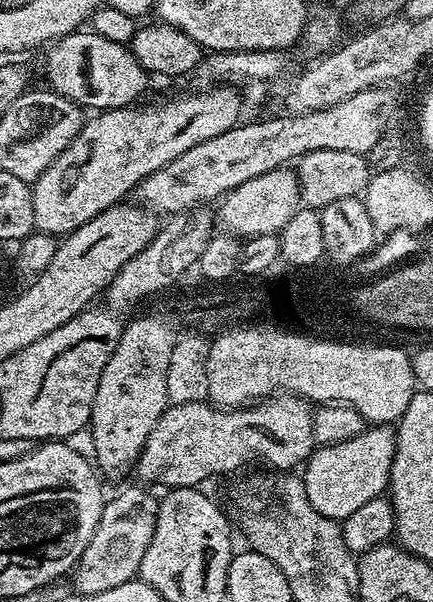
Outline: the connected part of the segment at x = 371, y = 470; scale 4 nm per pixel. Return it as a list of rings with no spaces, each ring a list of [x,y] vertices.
[[[385,424],[364,427],[361,434],[345,442],[316,447],[307,457],[301,472],[305,494],[313,510],[325,514],[330,520],[342,522],[349,518],[349,514],[365,506],[365,502],[388,491],[394,457],[395,428]]]

